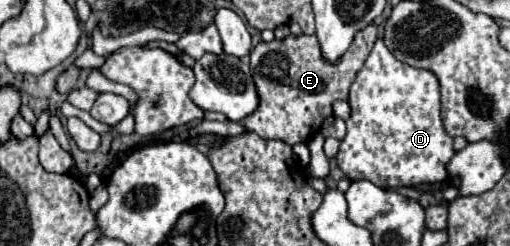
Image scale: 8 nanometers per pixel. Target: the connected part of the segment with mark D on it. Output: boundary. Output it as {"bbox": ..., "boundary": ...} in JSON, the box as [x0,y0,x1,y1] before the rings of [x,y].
{"bbox":[337,38,455,186],"boundary":[[[379,38],[375,42],[369,58],[365,60],[365,66],[359,70],[355,82],[351,84],[349,106],[351,106],[351,118],[345,122],[347,124],[347,134],[341,140],[339,154],[337,154],[337,164],[347,174],[349,180],[369,180],[375,186],[417,186],[417,184],[433,184],[433,182],[449,178],[447,176],[447,160],[451,160],[451,156],[455,156],[455,148],[453,148],[453,138],[447,136],[447,130],[443,128],[443,120],[441,120],[441,114],[439,114],[441,112],[441,88],[439,88],[439,80],[437,80],[435,72],[425,70],[425,68],[413,68],[409,64],[403,64],[401,60],[395,60],[395,56],[385,46],[383,38]]]}

